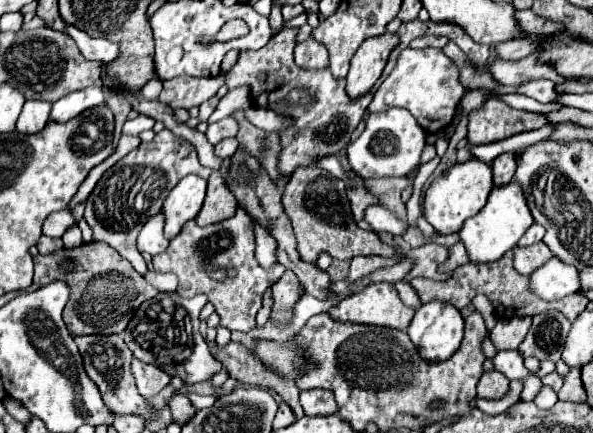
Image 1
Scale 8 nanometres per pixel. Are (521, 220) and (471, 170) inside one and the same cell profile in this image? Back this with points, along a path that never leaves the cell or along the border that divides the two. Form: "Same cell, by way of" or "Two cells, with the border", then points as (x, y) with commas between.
Two cells, with the border (458, 232), (466, 219), (474, 217), (484, 208), (495, 186)

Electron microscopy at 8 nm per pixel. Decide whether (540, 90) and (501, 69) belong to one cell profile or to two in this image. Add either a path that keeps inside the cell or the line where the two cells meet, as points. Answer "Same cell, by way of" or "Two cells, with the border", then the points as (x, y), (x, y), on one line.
Two cells, with the border (501, 85), (515, 87), (529, 83), (531, 80), (550, 80), (556, 84)

